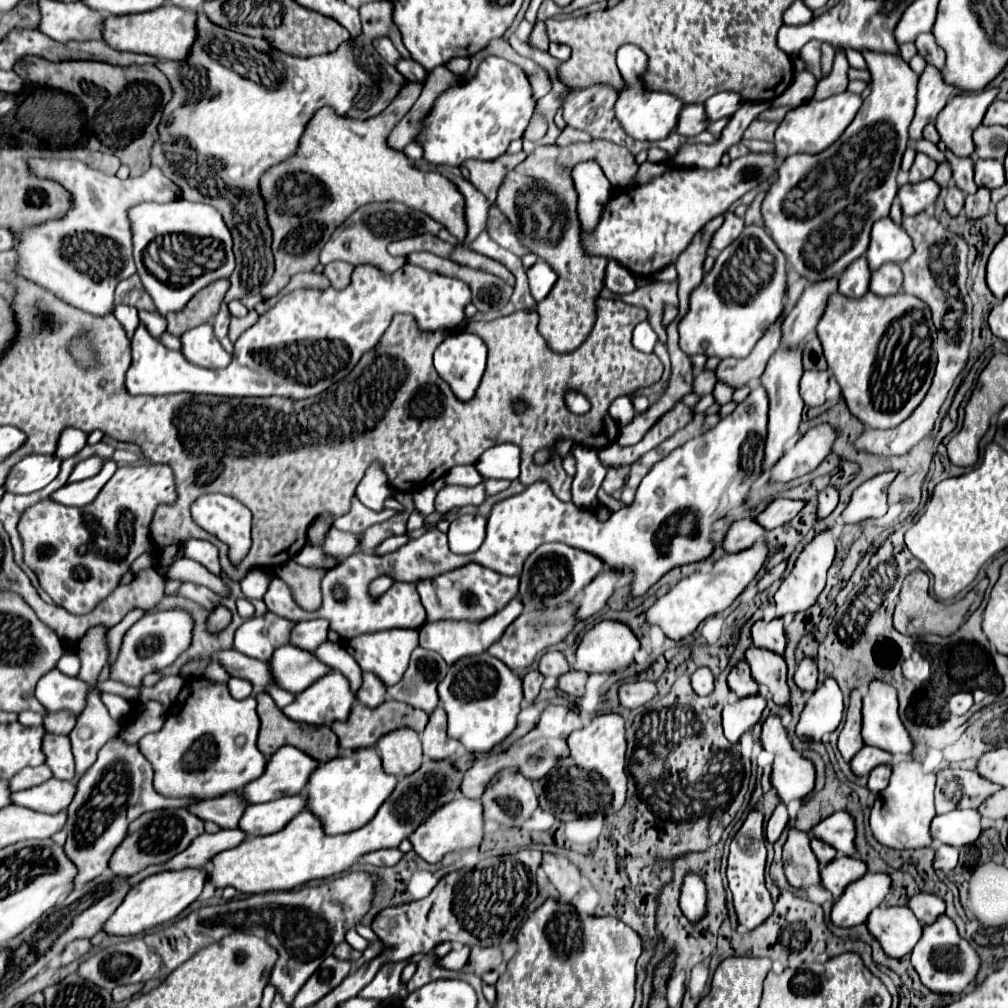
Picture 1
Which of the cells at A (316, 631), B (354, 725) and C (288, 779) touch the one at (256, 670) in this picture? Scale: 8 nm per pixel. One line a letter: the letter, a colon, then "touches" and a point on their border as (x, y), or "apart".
A: apart
B: apart
C: apart

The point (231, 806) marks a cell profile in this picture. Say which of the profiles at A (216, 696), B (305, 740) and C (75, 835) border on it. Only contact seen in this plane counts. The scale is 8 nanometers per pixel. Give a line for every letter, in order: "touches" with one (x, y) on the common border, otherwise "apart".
A: touches (219, 795)
B: apart
C: touches (192, 803)

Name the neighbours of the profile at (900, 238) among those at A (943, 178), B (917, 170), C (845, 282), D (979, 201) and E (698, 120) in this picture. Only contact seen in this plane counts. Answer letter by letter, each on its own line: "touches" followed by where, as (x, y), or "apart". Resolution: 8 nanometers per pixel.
A: apart
B: apart
C: touches (867, 263)
D: apart
E: apart

